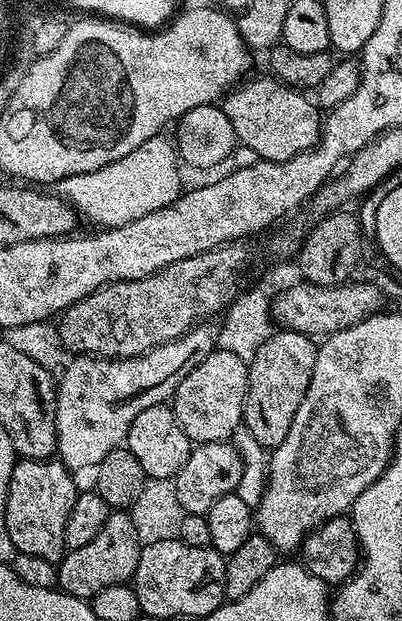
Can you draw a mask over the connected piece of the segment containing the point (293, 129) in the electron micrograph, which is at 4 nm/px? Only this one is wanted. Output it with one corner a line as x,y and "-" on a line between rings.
272,76
266,78
253,78
242,81
232,92
224,95
220,103
221,111
231,120
231,128
235,132
238,143
249,150
254,150
258,159
267,162
282,162
291,160
291,156
299,156
317,145
321,139
323,114
315,105
312,97
306,96
302,91
292,89
283,82
278,82

